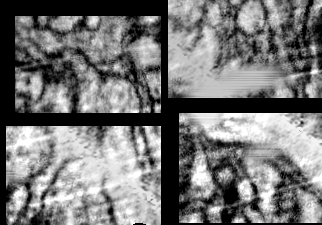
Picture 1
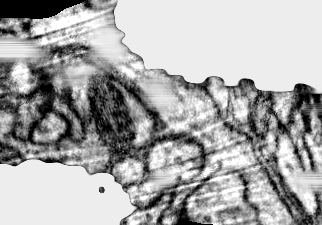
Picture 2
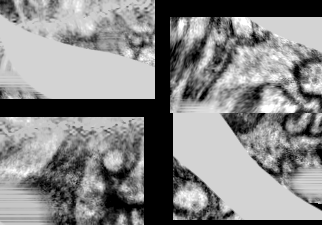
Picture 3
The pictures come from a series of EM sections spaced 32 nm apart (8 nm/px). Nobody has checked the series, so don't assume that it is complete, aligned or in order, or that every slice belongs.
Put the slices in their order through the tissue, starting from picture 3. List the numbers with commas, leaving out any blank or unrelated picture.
3, 2, 1

